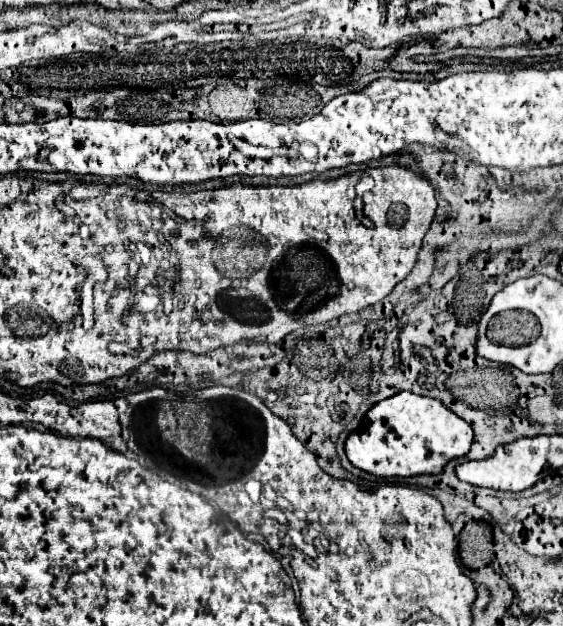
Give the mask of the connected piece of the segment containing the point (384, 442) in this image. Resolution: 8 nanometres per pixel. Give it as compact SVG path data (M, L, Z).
M400 392L368 410L362 426L346 440L346 456L356 468L368 474L406 478L418 474L442 474L450 460L466 456L472 442L474 432L468 422L446 408L440 400Z

